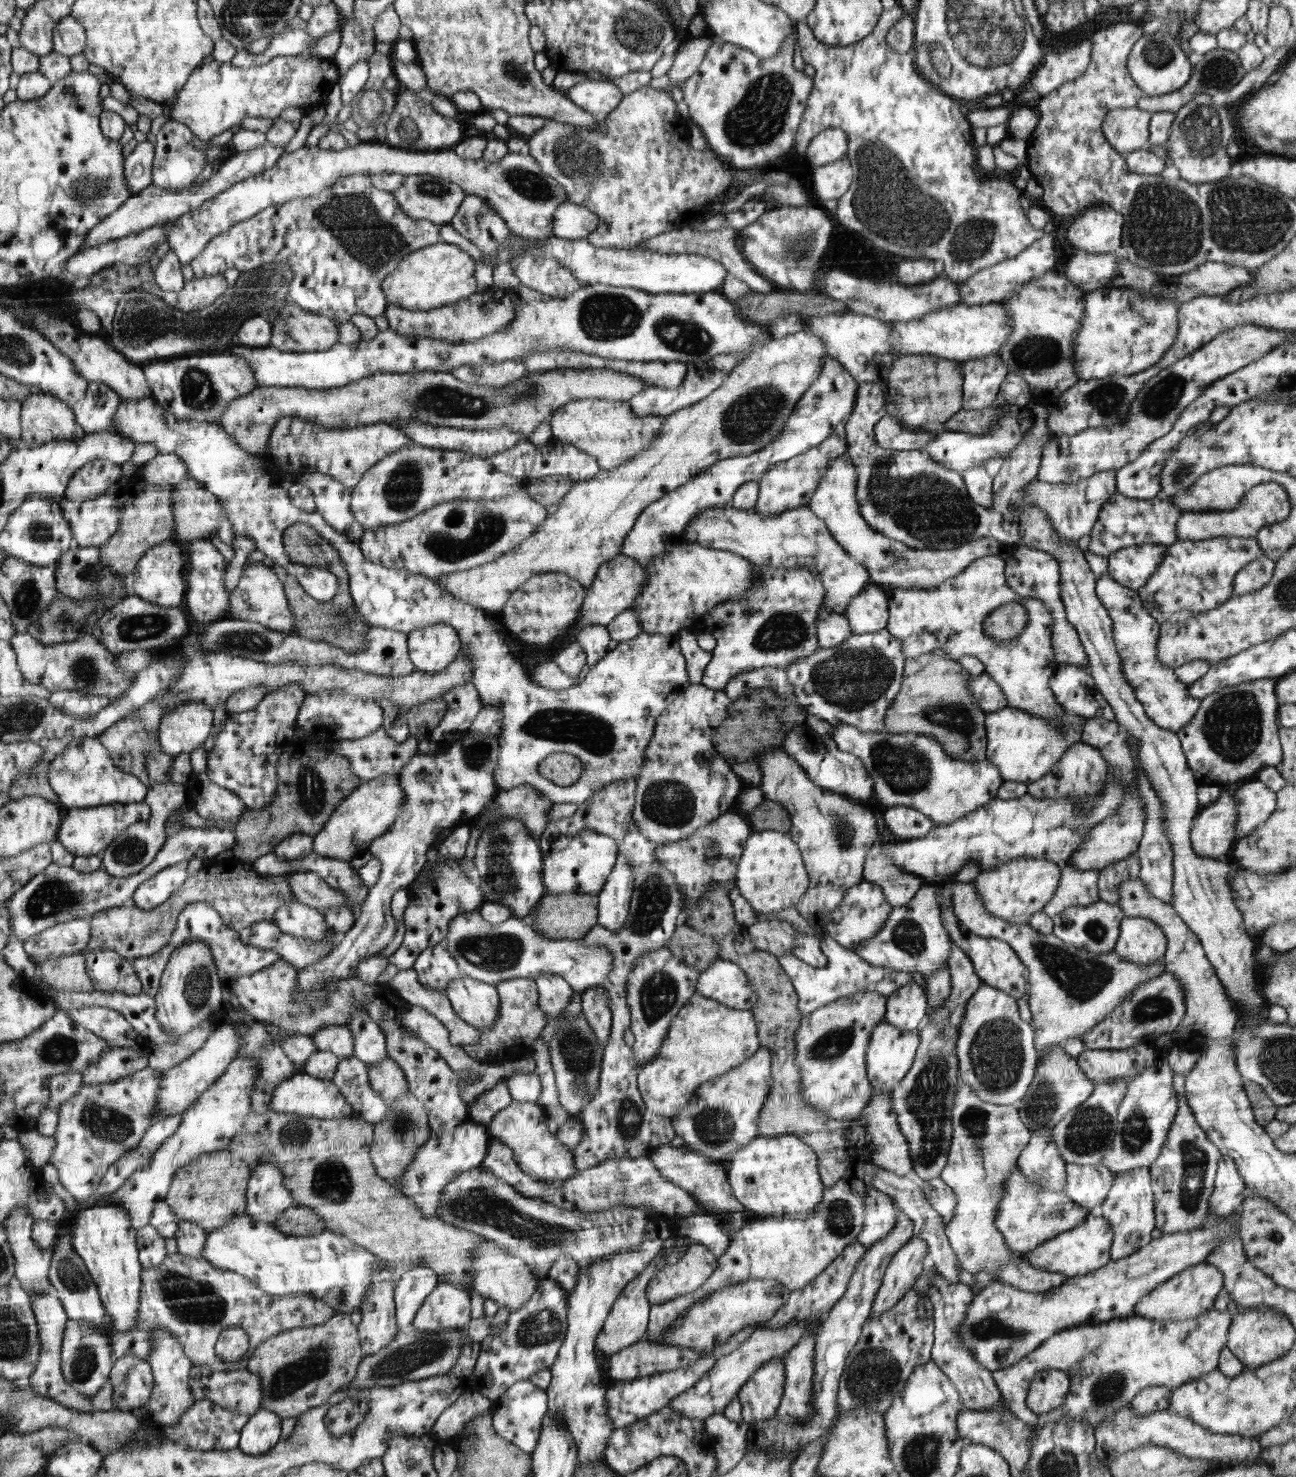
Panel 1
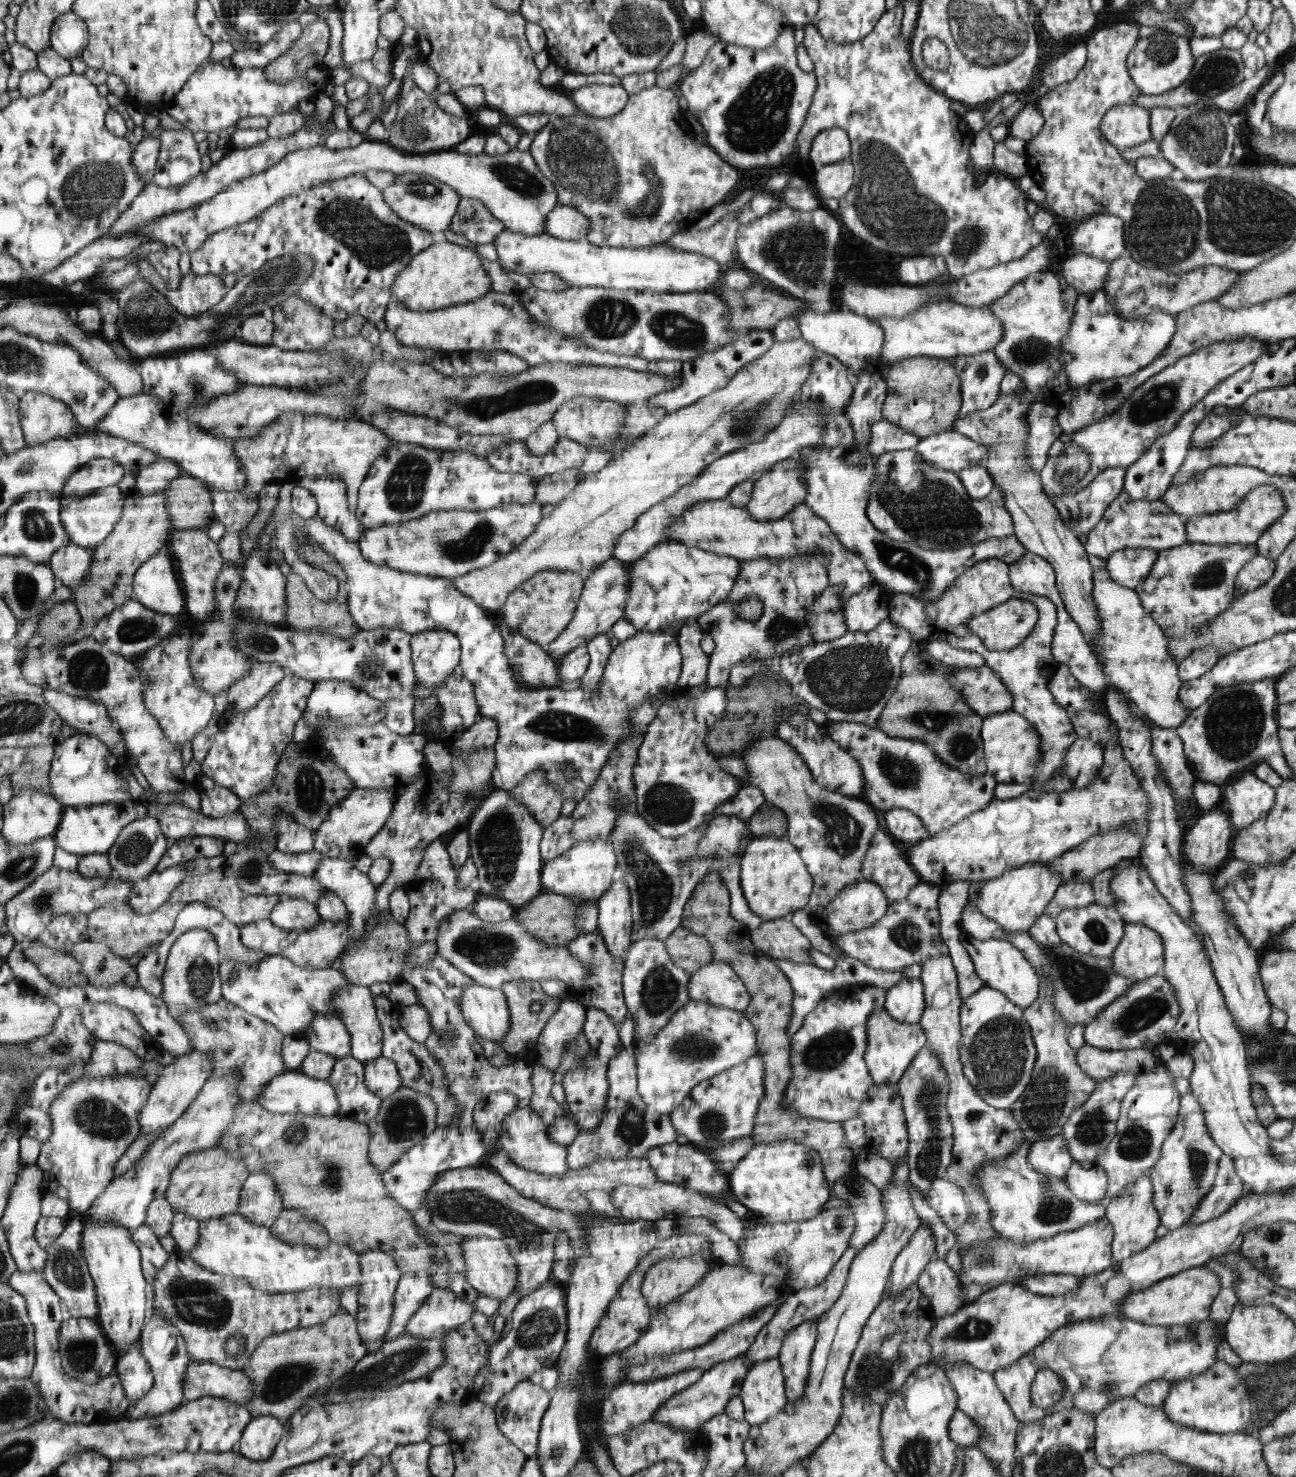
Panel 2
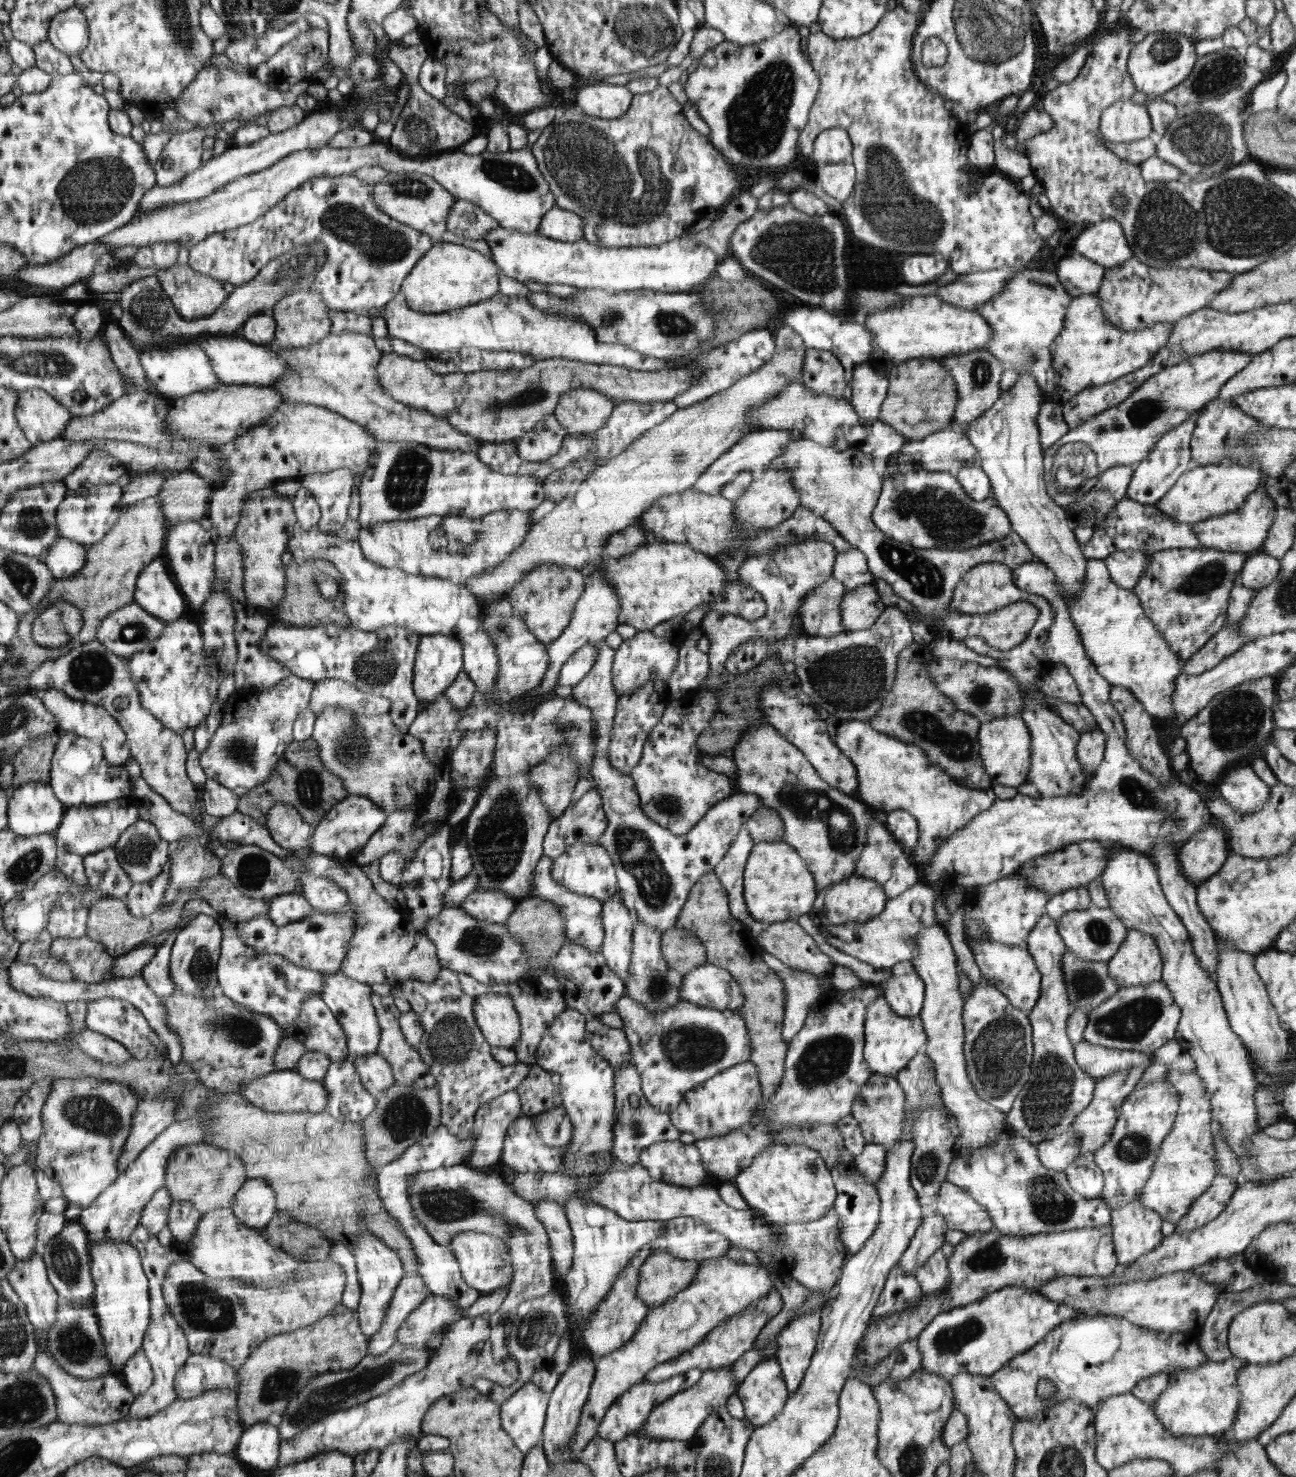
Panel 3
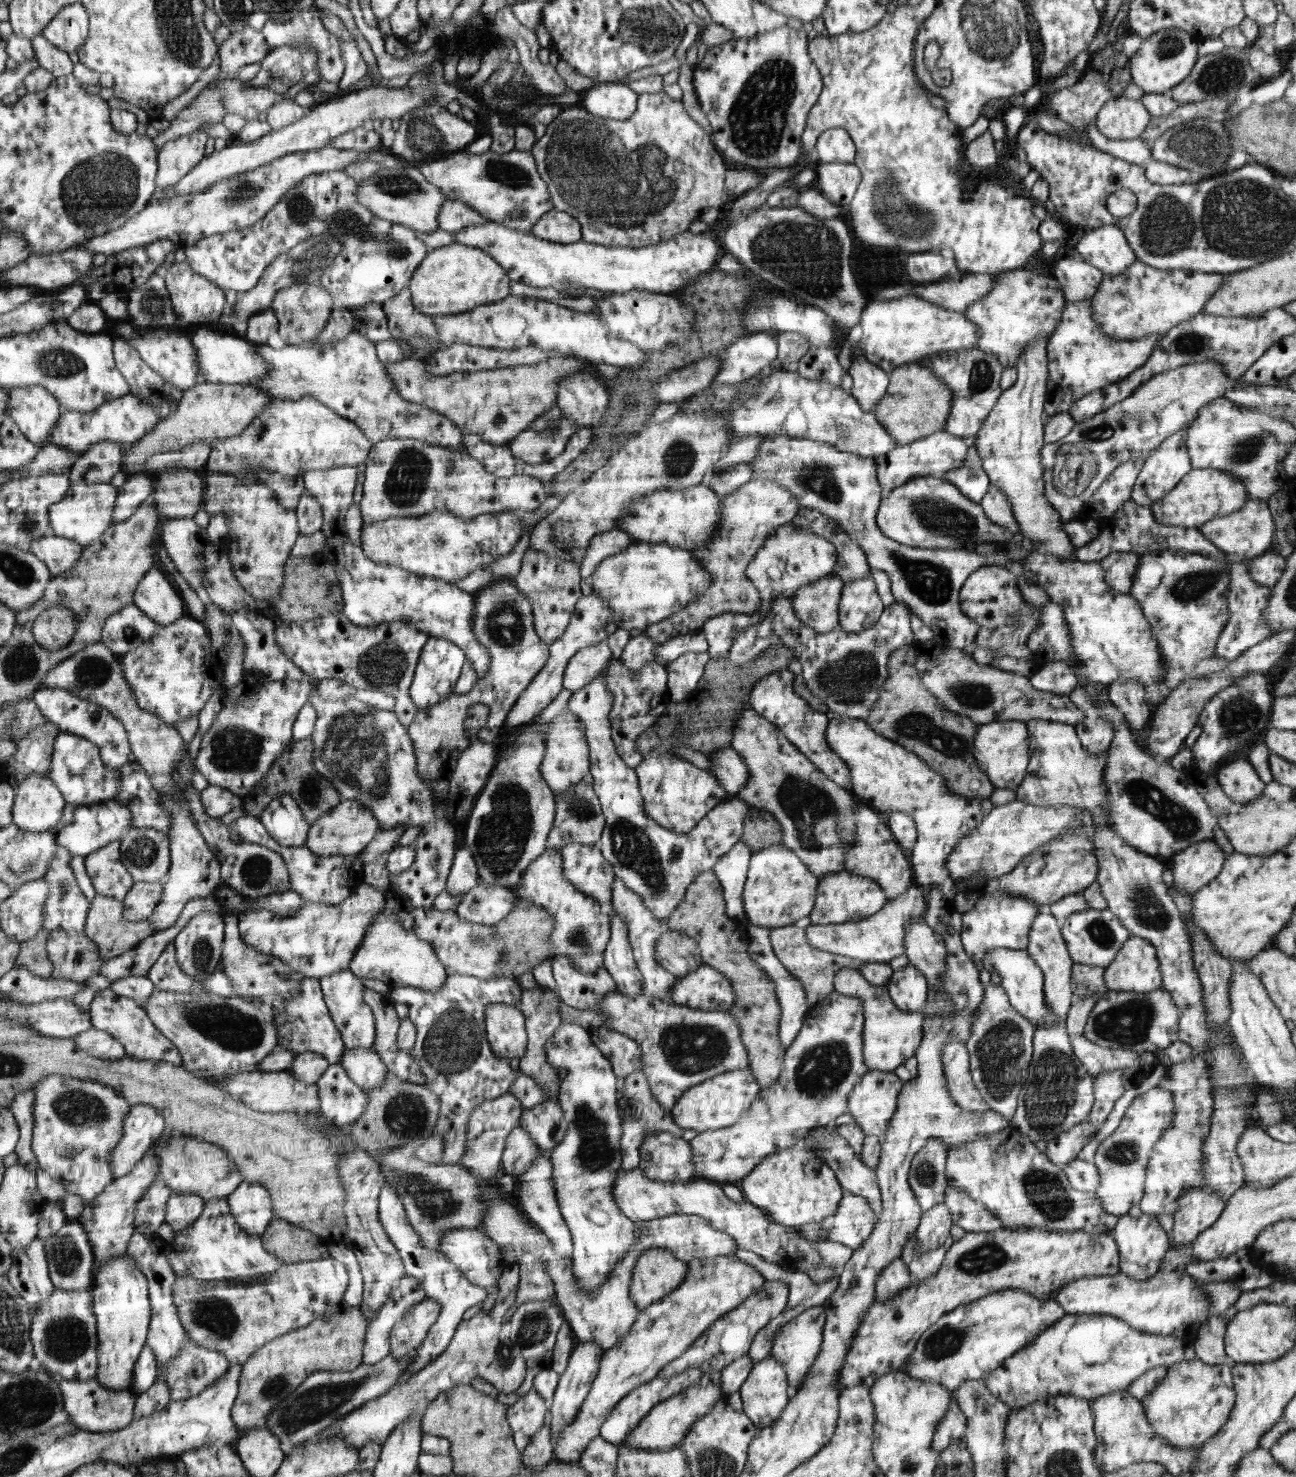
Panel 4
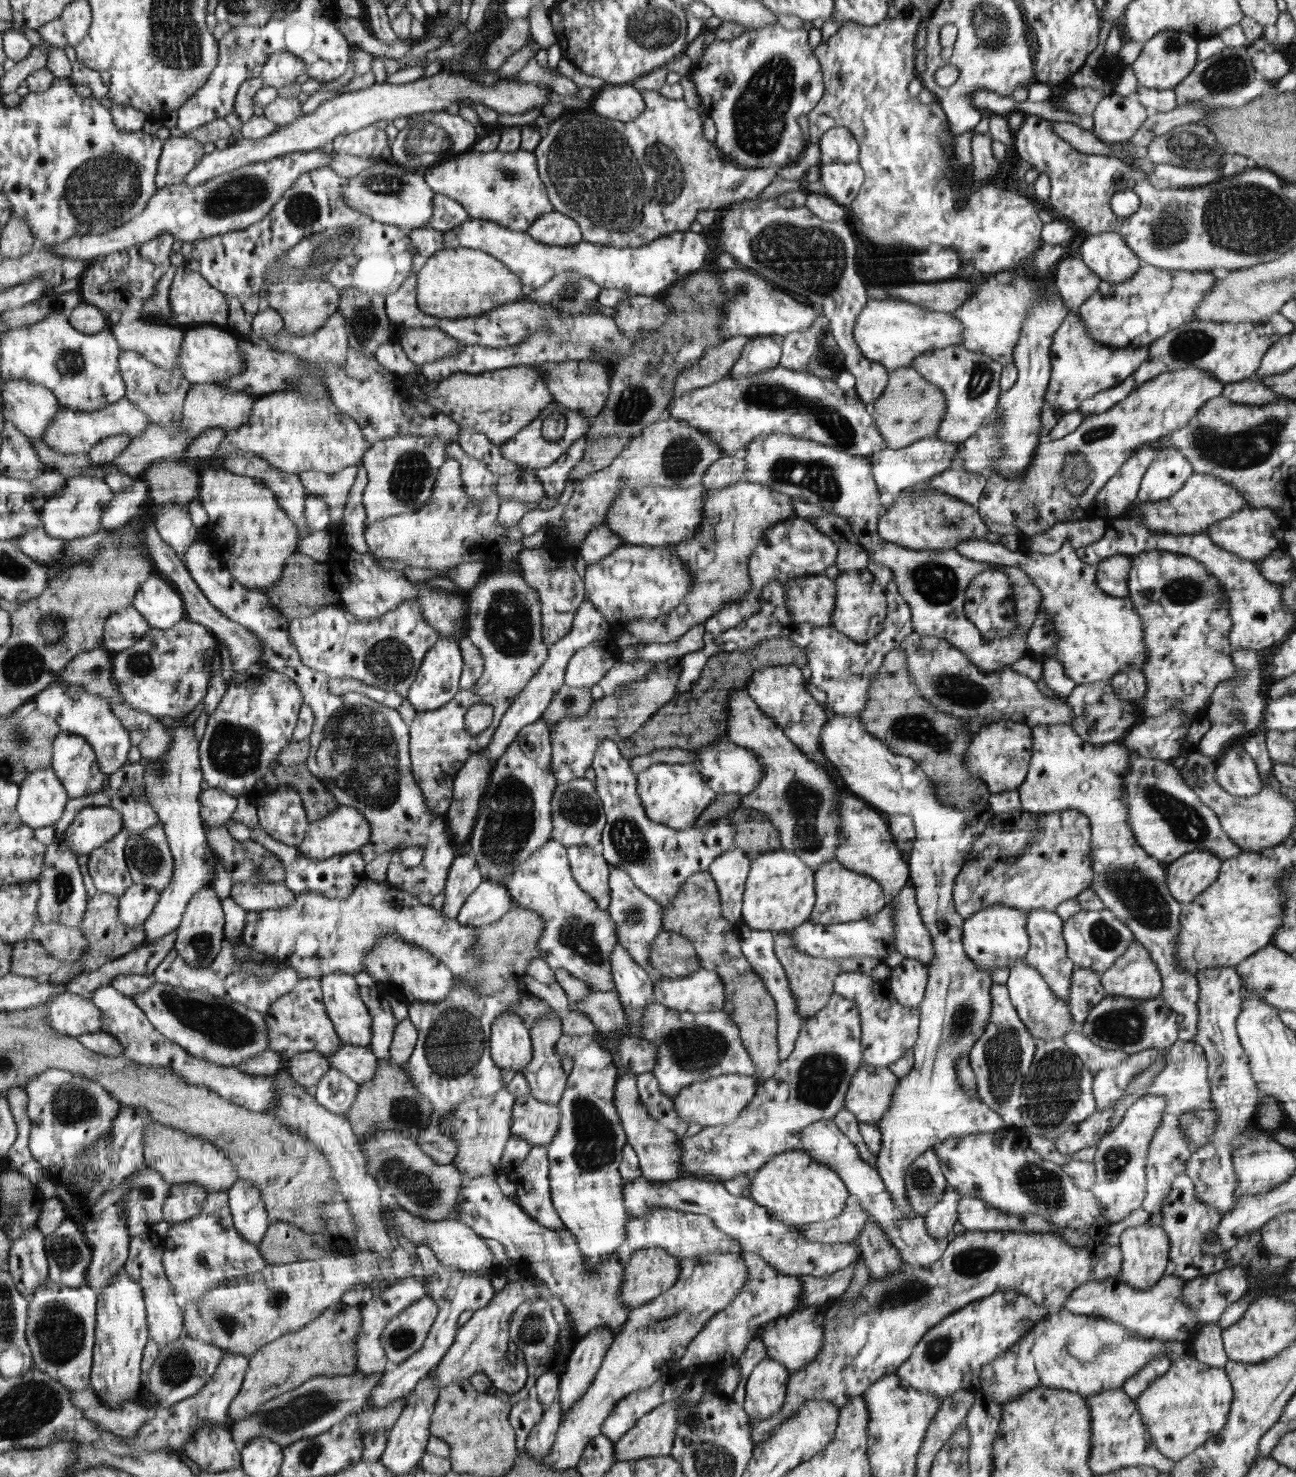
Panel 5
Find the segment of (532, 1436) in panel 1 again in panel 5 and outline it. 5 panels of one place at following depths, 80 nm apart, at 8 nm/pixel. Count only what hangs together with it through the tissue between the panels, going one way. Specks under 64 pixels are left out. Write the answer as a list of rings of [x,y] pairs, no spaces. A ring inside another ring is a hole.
[[[534,1392],[528,1398],[512,1405],[509,1420],[516,1429],[517,1450],[525,1450],[528,1435],[540,1422],[544,1411],[540,1399]]]

